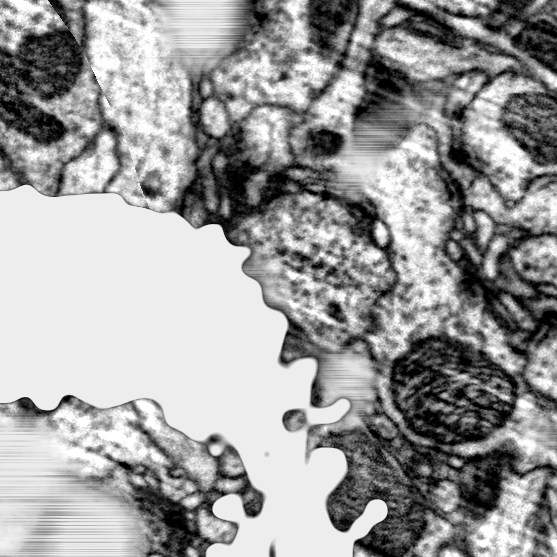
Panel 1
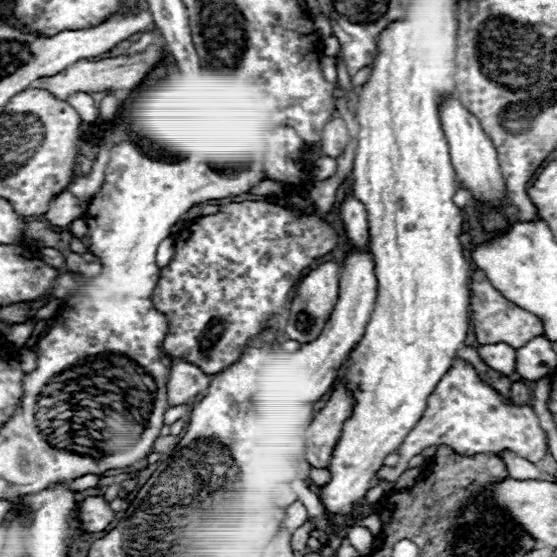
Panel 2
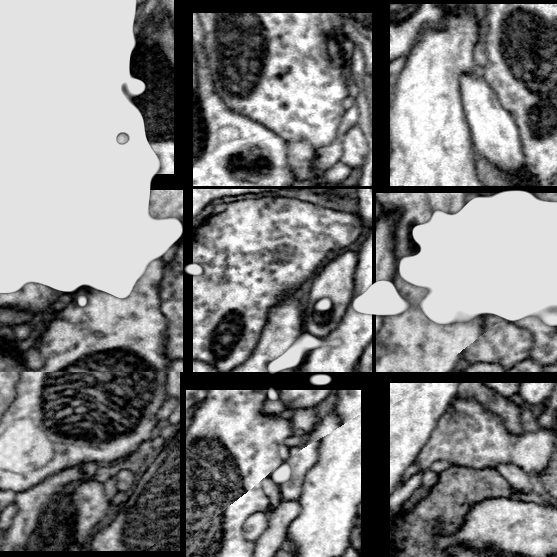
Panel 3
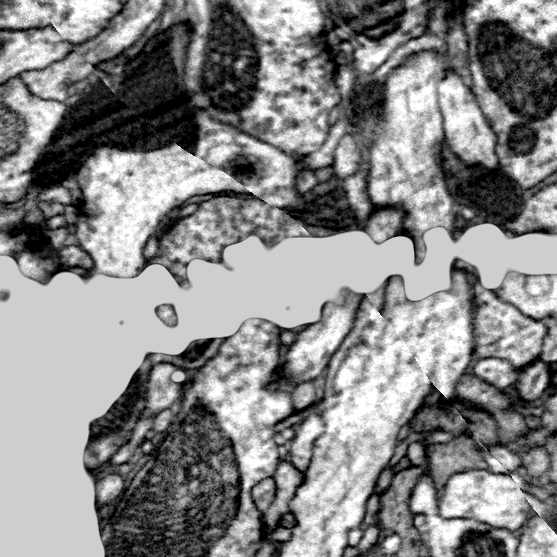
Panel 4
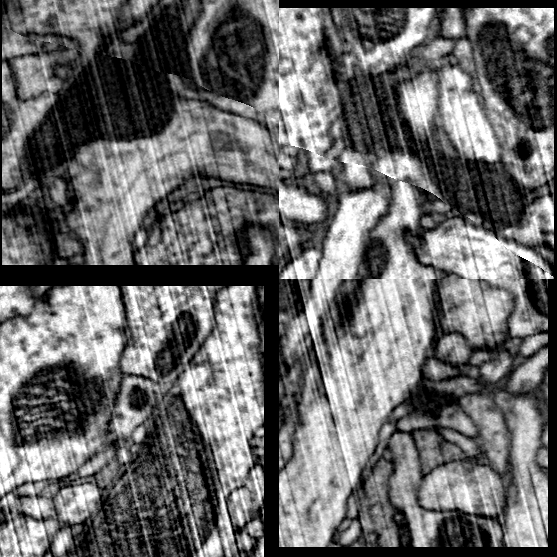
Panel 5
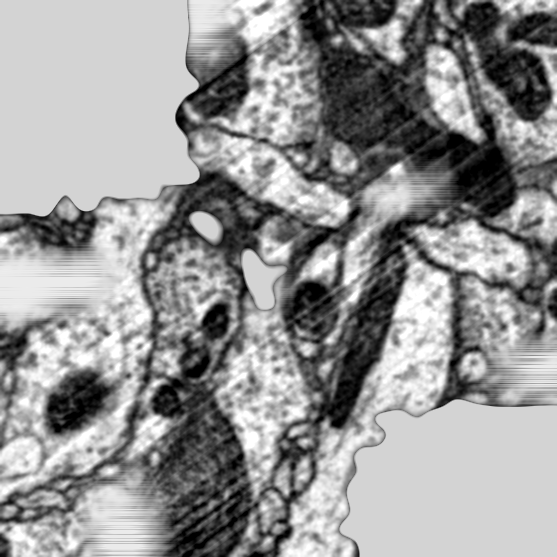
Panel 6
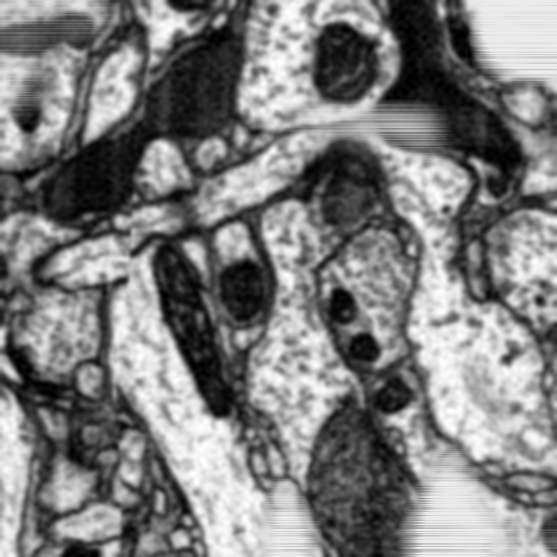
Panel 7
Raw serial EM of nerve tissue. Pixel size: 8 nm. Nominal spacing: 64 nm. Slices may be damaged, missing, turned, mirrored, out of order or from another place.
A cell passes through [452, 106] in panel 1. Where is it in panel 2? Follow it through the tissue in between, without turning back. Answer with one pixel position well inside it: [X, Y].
[82, 103]

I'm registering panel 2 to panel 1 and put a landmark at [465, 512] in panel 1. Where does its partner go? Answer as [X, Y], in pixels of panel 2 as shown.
[84, 527]

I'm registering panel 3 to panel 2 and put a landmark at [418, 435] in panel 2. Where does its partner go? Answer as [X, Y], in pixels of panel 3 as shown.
[425, 454]

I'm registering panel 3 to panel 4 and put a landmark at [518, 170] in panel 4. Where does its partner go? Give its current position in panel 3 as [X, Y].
[539, 157]

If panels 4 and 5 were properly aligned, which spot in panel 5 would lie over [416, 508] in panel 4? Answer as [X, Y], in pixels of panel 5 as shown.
[399, 499]

